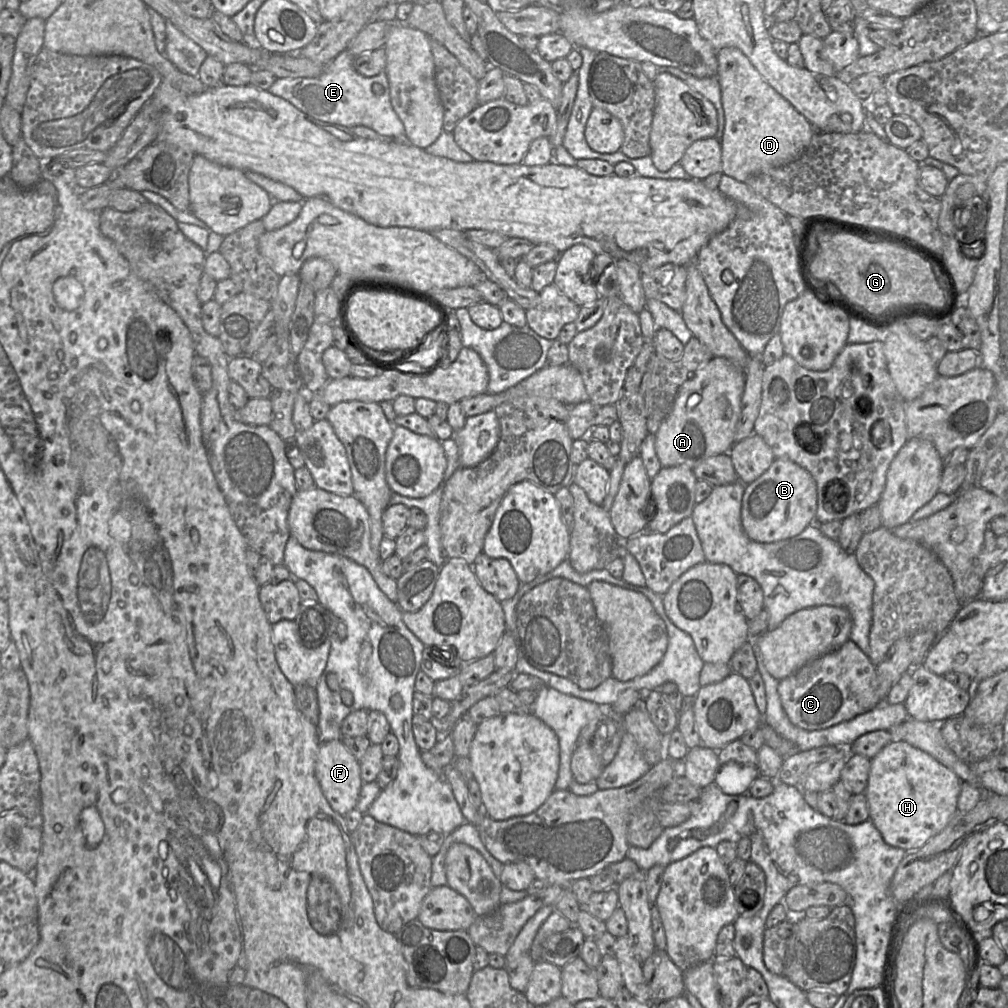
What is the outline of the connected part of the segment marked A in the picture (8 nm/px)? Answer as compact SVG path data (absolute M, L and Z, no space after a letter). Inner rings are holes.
M713 356L707 363L705 363L702 367L700 367L691 378L687 379L681 385L681 387L679 388L678 393L675 397L675 400L673 402L673 405L672 405L672 408L671 408L669 414L667 415L665 420L661 423L658 431L655 434L655 450L656 450L657 457L660 461L662 467L674 467L674 466L684 465L684 466L689 467L690 469L693 469L695 466L697 466L698 464L700 464L701 462L703 462L704 460L706 460L709 457L728 453L730 451L732 446L735 444L734 436L735 436L735 432L736 432L736 425L739 420L739 416L740 416L740 412L741 412L741 398L742 398L742 394L744 391L745 379L746 379L744 370L745 369L740 368L739 366L733 364L726 358ZM695 393L701 394L701 397L702 397L701 401L696 407L694 407L692 409L688 409L687 401Z

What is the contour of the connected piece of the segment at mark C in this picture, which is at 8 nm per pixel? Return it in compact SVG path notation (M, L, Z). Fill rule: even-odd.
M851 640L782 679L778 693L790 721L806 730L821 730L848 721L873 709L879 702L871 687L876 666Z

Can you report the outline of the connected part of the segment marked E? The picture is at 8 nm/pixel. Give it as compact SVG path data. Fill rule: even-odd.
M345 49L324 67L320 76L277 78L268 92L288 101L303 113L320 121L348 128L363 125L377 132L382 138L408 142L404 125L391 105L386 71L373 77L363 76L355 70L354 59L355 57ZM374 84L380 84L383 87L382 94L375 95L372 92Z

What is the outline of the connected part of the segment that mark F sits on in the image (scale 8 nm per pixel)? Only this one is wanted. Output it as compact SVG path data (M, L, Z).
M341 739L321 742L315 775L331 808L341 816L355 809L364 784L360 762Z

